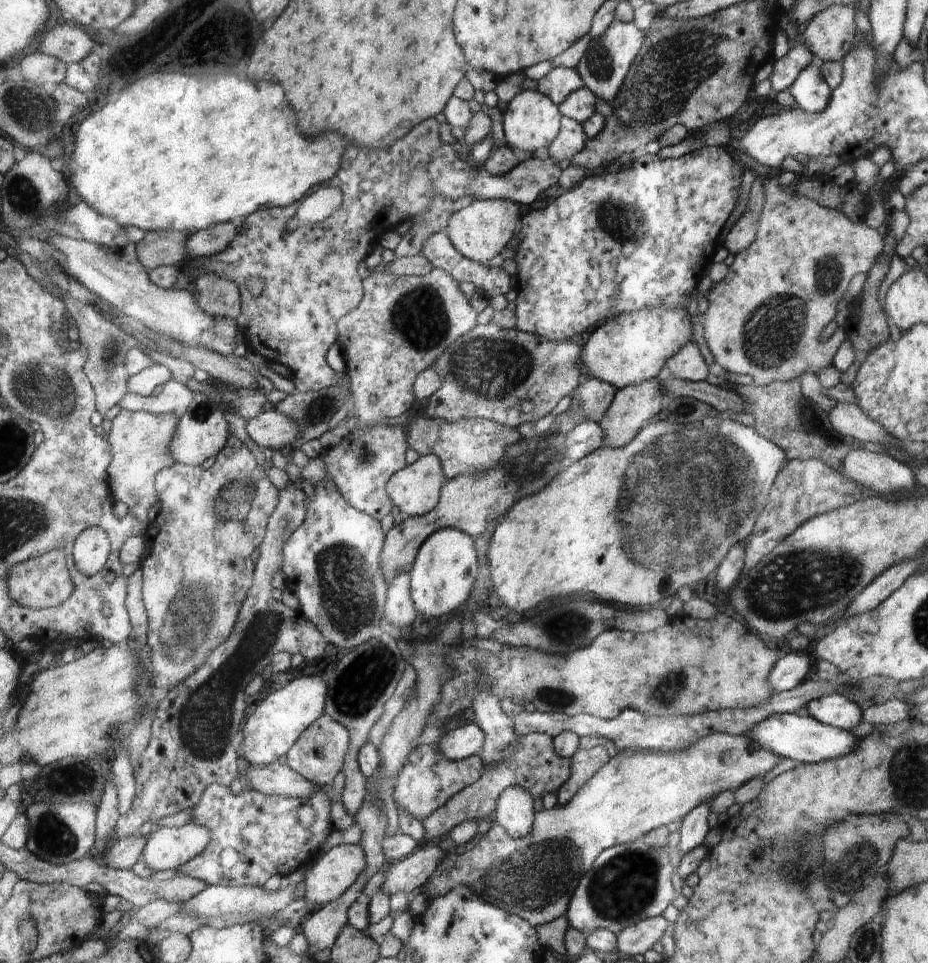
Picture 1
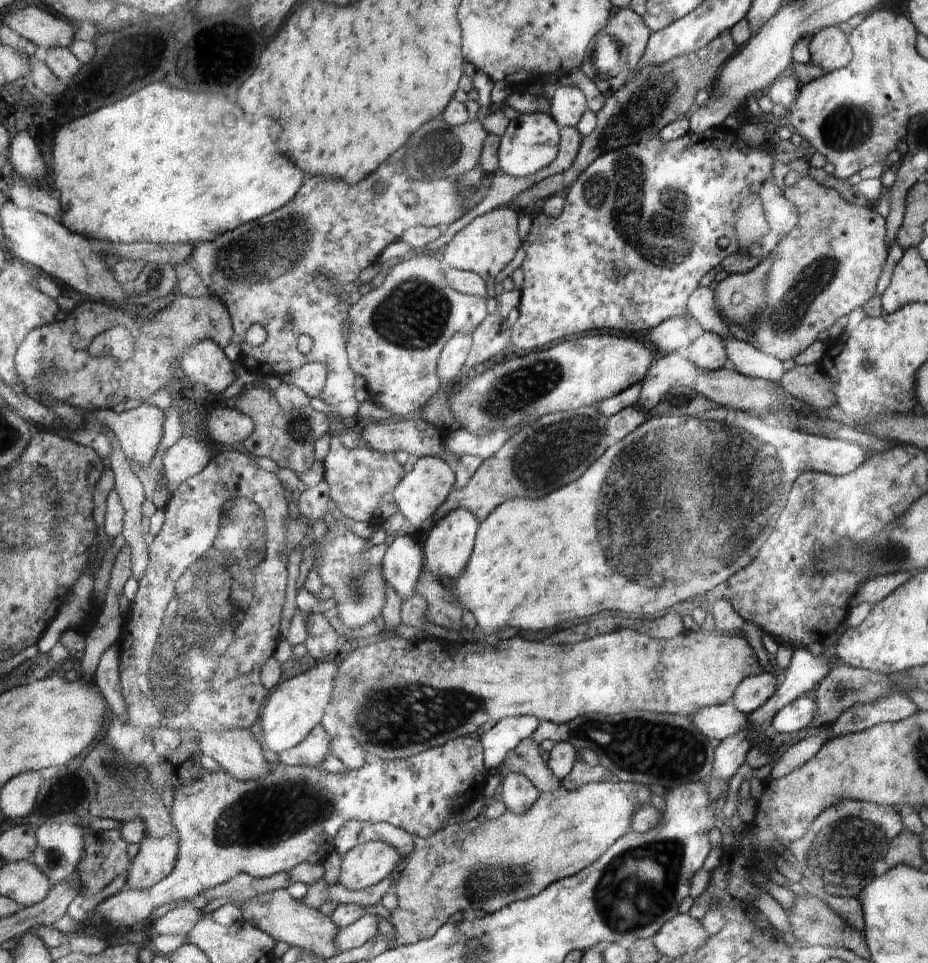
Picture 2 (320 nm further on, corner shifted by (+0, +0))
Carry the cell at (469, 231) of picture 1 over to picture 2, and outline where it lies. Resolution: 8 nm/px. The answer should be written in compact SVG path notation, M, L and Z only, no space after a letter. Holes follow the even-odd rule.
M498 207L477 216L472 222L463 226L448 244L442 248L443 265L456 270L472 271L486 283L488 296L496 297L495 284L497 274L516 256L520 248L518 238L518 214L514 207Z

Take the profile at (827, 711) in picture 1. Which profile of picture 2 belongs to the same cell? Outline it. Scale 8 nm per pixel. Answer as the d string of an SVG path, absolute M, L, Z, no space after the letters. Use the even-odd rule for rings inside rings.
M798 697L774 715L770 724L771 732L782 736L794 735L811 723L814 713L815 702L808 697Z

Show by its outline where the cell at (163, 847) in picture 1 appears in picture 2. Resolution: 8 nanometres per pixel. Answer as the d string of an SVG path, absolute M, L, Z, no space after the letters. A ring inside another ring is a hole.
M176 833L159 839L146 835L132 860L126 884L136 890L152 889L168 877L176 868L178 840Z

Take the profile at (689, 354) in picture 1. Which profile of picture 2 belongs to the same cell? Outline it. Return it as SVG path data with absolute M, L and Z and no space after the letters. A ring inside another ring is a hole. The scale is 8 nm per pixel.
M701 331L701 335L689 346L687 358L696 366L711 371L729 365L725 339L710 331Z

